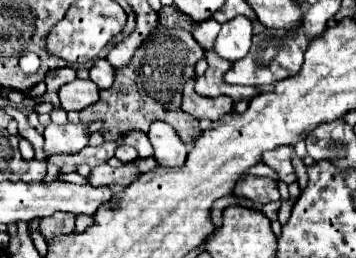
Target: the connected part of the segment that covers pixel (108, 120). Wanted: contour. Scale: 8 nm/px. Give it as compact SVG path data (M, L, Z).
M158 29L148 41L138 47L136 55L132 57L130 65L124 69L116 69L114 85L110 89L100 91L100 99L92 103L92 107L86 107L80 111L80 119L84 121L96 121L102 119L104 127L102 133L106 141L118 141L122 133L140 129L148 131L148 125L152 121L166 121L170 123L180 139L186 145L194 145L196 139L202 135L200 121L180 109L180 83L176 83L176 89L168 89L168 81L186 81L194 75L194 65L204 57L204 49L194 41L194 37L188 31L176 31L176 29Z

